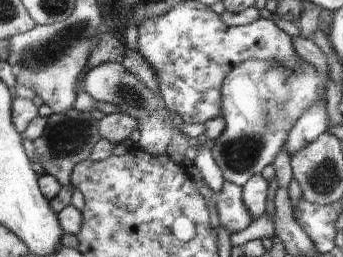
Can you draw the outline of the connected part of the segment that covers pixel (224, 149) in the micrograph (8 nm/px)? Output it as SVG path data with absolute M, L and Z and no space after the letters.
M249 59L234 68L223 81L223 100L220 104L223 108L221 116L225 120L225 130L214 141L215 146L210 149L217 166L223 173L225 182L231 182L243 188L253 176L272 164L279 150L287 144L289 132L293 130L302 114L307 112L317 101L325 99L325 92L324 76L305 62L302 62L301 69L295 71L260 59Z

